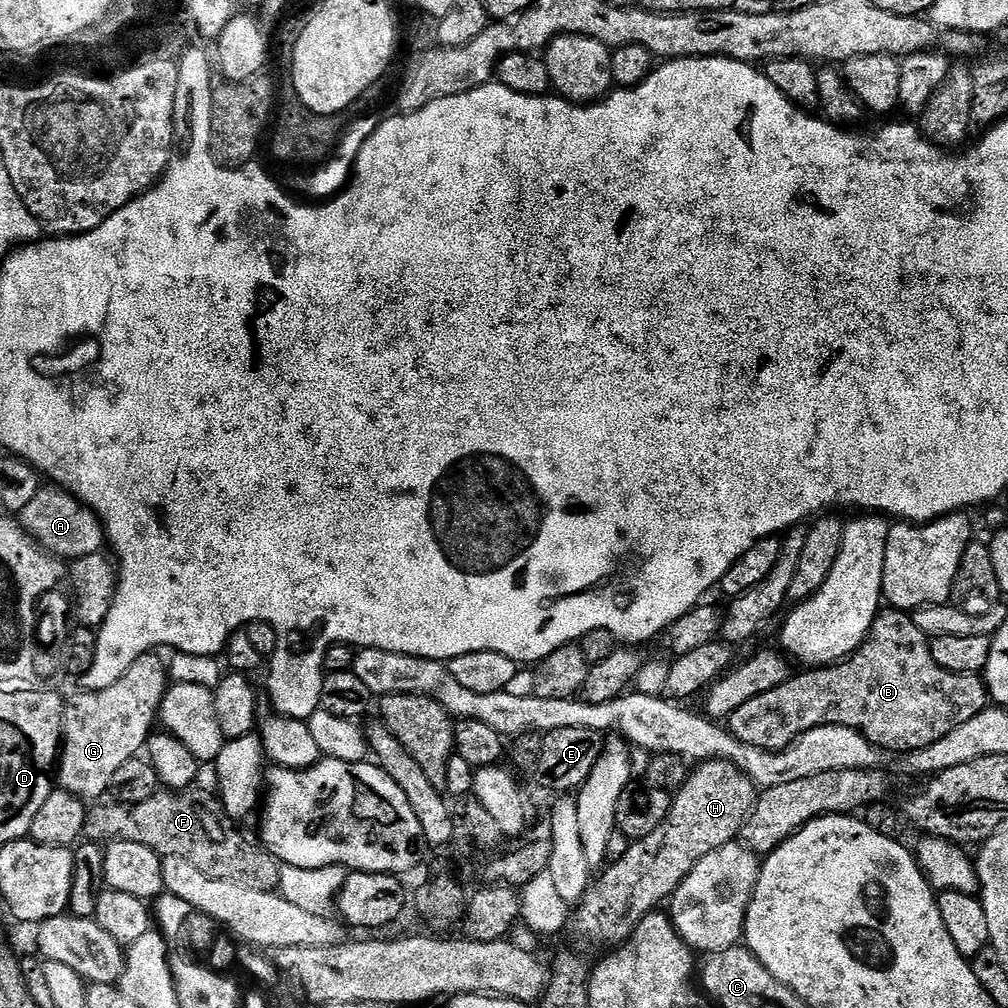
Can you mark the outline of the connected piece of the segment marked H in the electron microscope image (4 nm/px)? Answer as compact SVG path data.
M705 760L697 763L693 768L696 769L690 772L672 796L670 810L658 826L658 830L654 830L654 834L646 834L646 838L631 841L626 854L622 854L622 858L611 861L599 873L601 876L597 875L594 882L588 885L588 892L581 898L580 903L575 905L570 916L571 923L576 923L578 935L585 936L596 944L623 945L638 926L638 922L642 922L642 918L657 911L663 905L660 903L664 899L665 903L676 895L677 886L688 877L690 870L699 860L706 858L710 850L718 850L718 846L733 843L743 833L744 824L756 805L758 795L758 789L752 783L752 779L729 760Z

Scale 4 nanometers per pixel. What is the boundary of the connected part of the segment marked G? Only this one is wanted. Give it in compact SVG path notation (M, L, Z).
M159 655L139 656L134 666L130 666L130 670L126 670L126 674L122 674L114 686L106 686L106 690L97 692L77 691L77 696L65 703L62 751L58 756L58 784L63 791L85 802L99 801L103 797L100 795L108 792L108 783L110 778L114 778L114 773L123 764L141 755L160 715L162 698L170 687L169 665L156 656Z

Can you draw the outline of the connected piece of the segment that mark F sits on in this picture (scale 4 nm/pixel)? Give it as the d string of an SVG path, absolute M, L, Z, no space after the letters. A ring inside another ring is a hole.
M158 790L144 802L137 804L118 804L115 802L96 802L91 805L86 814L86 826L83 839L88 842L139 842L142 846L150 846L150 850L157 852L161 858L177 856L186 858L190 866L202 870L206 878L218 878L222 882L238 882L238 886L250 886L250 890L262 890L263 892L276 892L280 887L279 860L268 851L267 848L256 844L248 836L239 832L237 821L228 816L227 811L217 799L208 792L196 792L197 790L185 790L174 792L171 790Z

